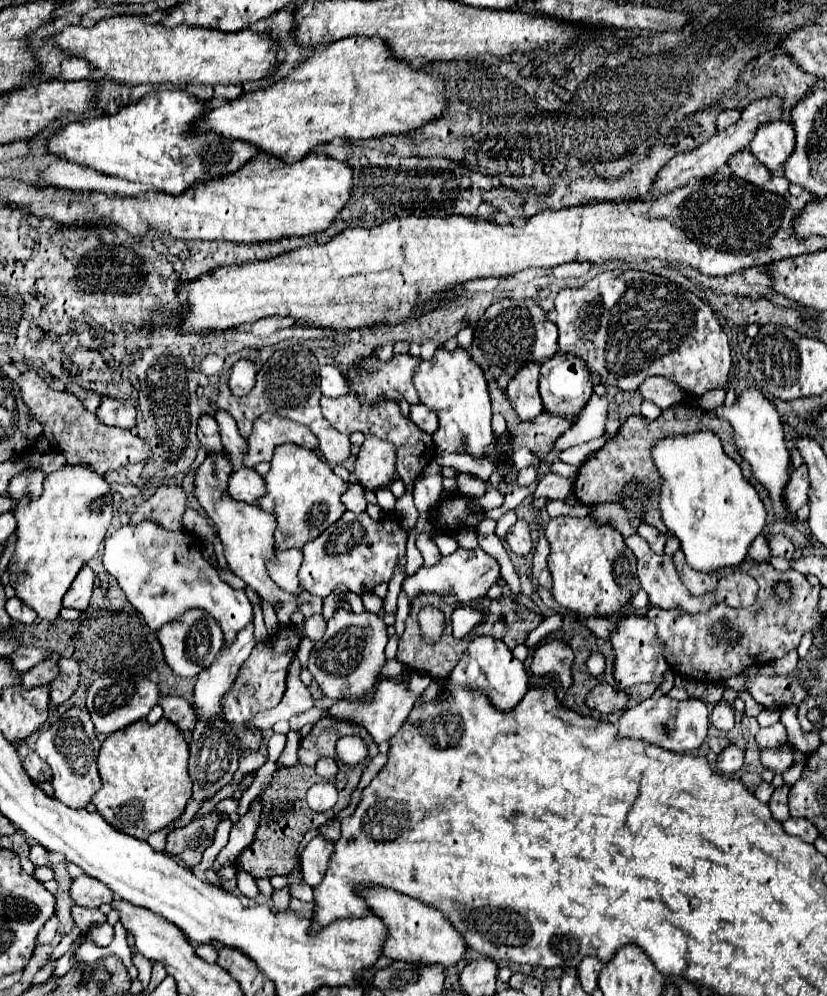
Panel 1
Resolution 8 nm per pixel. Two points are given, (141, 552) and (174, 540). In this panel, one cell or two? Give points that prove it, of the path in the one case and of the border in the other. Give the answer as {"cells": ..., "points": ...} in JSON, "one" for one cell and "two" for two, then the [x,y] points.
{"cells":"one","points":[[160,549]]}

